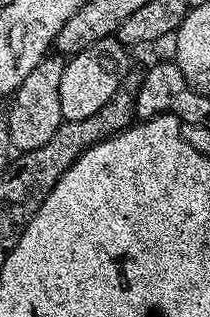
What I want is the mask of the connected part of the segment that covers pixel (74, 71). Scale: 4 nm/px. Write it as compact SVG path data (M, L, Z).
M109 38L94 42L94 46L82 50L65 63L60 87L60 101L65 121L89 118L97 114L102 106L106 106L130 75L128 52L129 49L121 44L119 39Z

